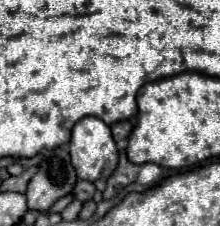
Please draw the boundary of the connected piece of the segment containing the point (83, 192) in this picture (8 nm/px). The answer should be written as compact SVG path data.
M78 181L76 187L74 187L74 195L76 195L76 199L80 199L80 201L92 199L94 193L96 193L96 187L94 187L94 183L90 183L90 181Z

